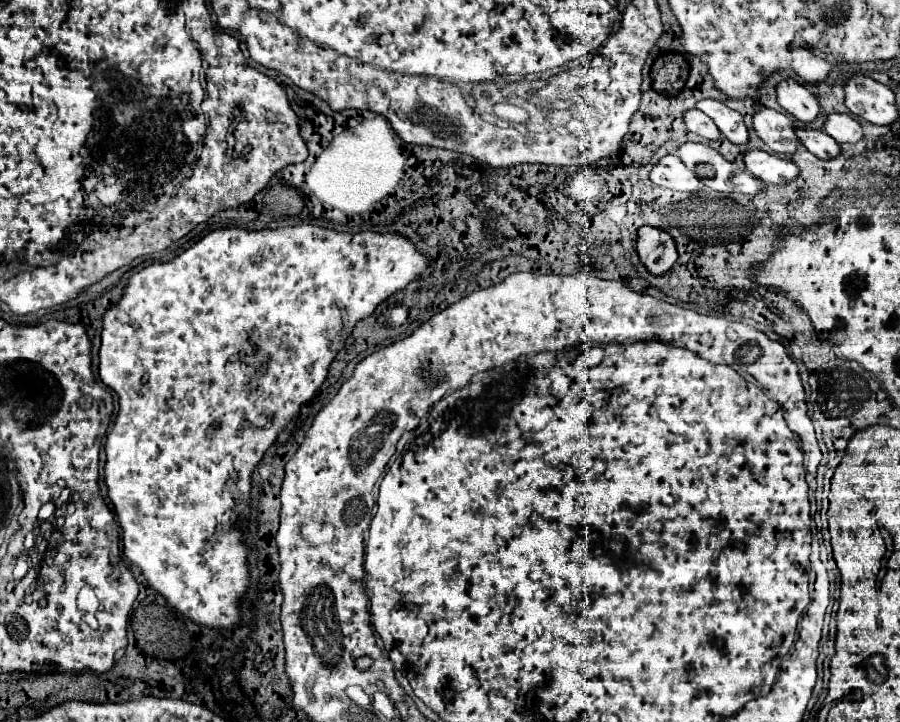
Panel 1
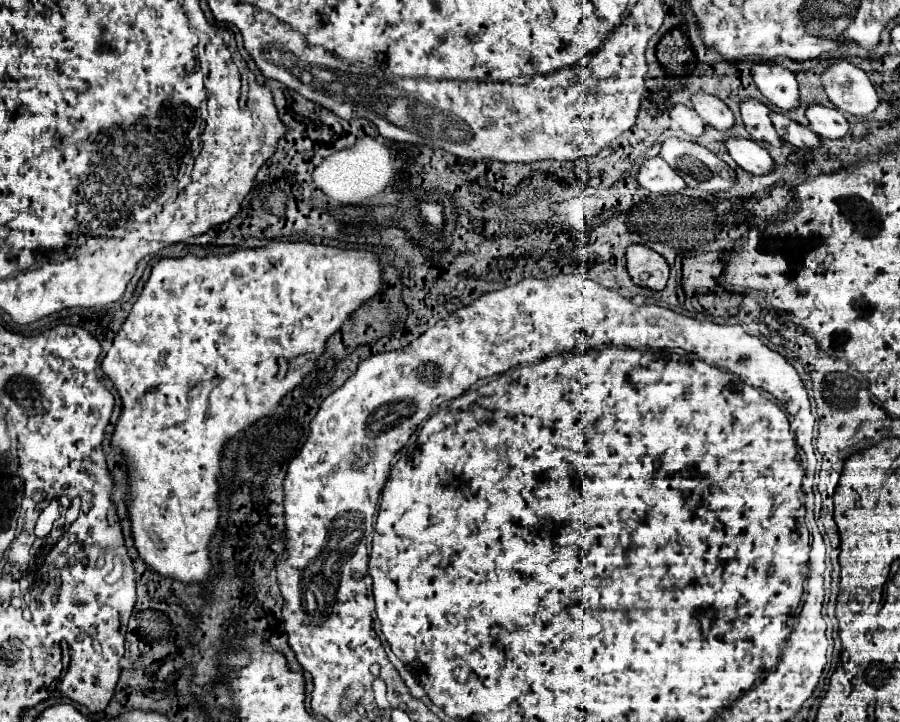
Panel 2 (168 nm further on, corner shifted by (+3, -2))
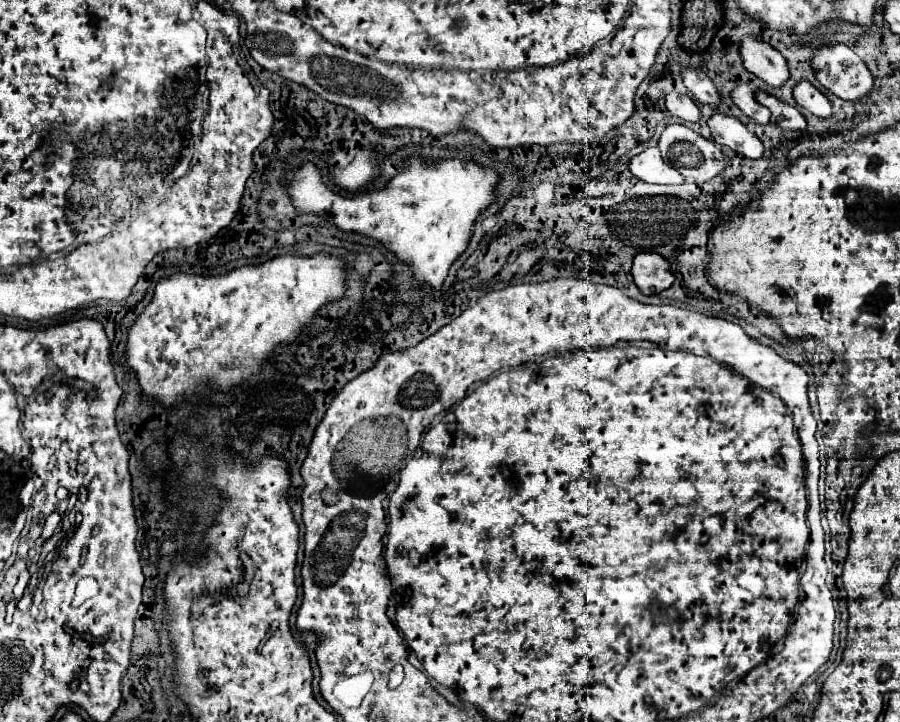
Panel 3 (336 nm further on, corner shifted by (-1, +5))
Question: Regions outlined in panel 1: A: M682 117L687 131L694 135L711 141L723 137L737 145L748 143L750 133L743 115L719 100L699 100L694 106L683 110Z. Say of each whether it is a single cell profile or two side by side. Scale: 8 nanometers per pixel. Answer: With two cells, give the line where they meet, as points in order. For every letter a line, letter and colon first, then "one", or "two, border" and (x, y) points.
A: two, border (694, 106), (707, 116), (722, 136)

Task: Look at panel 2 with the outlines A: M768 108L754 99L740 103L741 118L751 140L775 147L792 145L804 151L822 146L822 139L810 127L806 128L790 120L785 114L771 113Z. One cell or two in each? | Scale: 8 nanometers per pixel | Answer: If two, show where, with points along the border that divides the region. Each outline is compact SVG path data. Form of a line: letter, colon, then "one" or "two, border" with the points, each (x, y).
A: two, border (771, 113), (771, 123), (777, 134), (786, 143)

